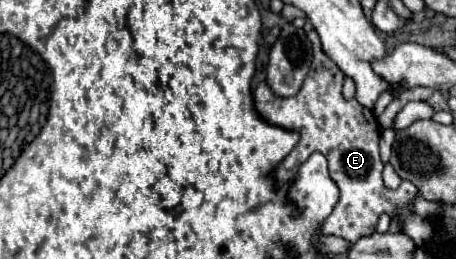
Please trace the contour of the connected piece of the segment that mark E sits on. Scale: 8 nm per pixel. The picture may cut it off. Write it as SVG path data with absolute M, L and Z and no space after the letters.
M309 21L305 23L305 31L307 31L309 41L313 43L313 61L311 61L309 75L305 77L299 93L293 97L279 97L271 91L271 87L267 83L259 83L259 87L253 93L255 109L263 119L267 119L269 123L279 125L283 129L293 129L293 131L301 133L299 143L283 159L283 163L275 169L273 175L279 183L291 181L297 175L299 165L311 153L319 151L327 157L331 179L337 183L337 187L341 191L339 203L335 205L335 209L327 217L327 221L323 221L323 225L321 225L323 235L335 235L335 237L343 237L343 239L355 243L361 237L369 237L375 231L377 221L383 213L387 213L391 217L391 231L399 233L403 229L399 211L401 209L413 211L413 201L415 201L415 197L419 197L419 189L415 185L411 185L411 181L401 181L397 191L391 191L383 185L383 179L381 179L383 163L379 159L379 147L377 147L381 127L375 123L377 117L373 115L373 111L365 109L355 99L351 99L351 101L343 99L343 95L341 95L341 87L343 87L343 79L345 79L343 71L323 53L319 37Z

